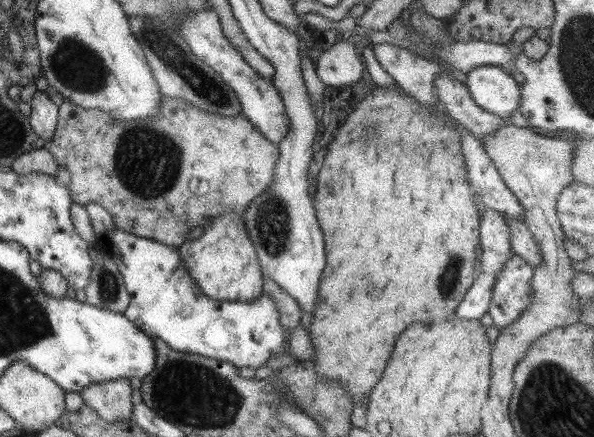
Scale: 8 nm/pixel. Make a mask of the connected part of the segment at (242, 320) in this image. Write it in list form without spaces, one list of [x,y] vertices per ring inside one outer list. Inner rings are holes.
[[[88,202],[83,208],[90,218],[95,234],[94,244],[100,254],[112,263],[121,275],[127,293],[131,296],[126,310],[122,314],[134,326],[146,333],[146,336],[163,340],[172,350],[190,352],[217,361],[229,362],[237,369],[242,366],[260,368],[266,360],[287,352],[287,331],[279,321],[279,312],[272,299],[264,293],[250,302],[217,301],[208,298],[192,280],[182,264],[177,247],[153,241],[150,238],[140,238],[137,235],[117,229],[112,217],[100,204]]]

